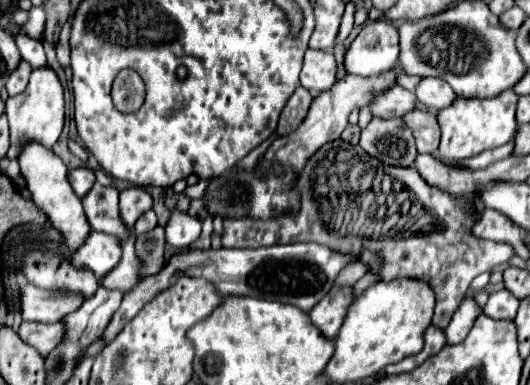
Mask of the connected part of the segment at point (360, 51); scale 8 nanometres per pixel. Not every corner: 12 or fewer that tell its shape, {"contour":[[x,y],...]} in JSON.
{"contour":[[390,21],[362,27],[344,55],[350,75],[380,75],[398,61]]}

